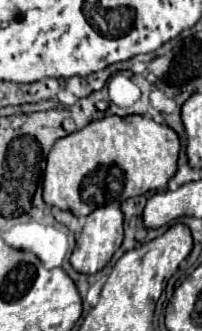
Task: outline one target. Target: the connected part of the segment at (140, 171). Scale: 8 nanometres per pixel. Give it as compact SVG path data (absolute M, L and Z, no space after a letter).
M108 115L104 119L92 121L84 129L74 131L54 143L52 151L46 157L48 163L44 171L42 197L52 207L70 211L76 217L86 217L94 209L98 209L98 205L120 205L128 197L166 189L168 179L176 173L178 151L180 151L180 141L170 127L154 123L152 119L140 115L128 115L128 117Z

